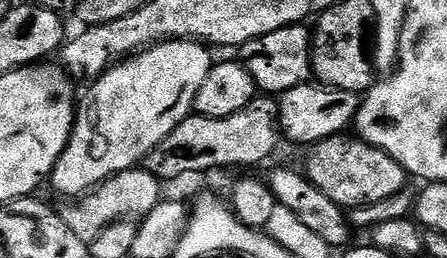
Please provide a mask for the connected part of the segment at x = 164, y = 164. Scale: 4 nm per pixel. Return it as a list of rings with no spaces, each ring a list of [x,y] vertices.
[[[258,95],[244,107],[244,111],[236,111],[236,115],[228,115],[224,119],[208,119],[191,115],[149,153],[145,159],[144,167],[152,175],[156,175],[159,181],[169,183],[177,177],[186,177],[189,173],[210,173],[213,169],[226,169],[229,165],[258,165],[266,161],[278,149],[280,142],[280,130],[278,127],[279,102],[270,95]]]

